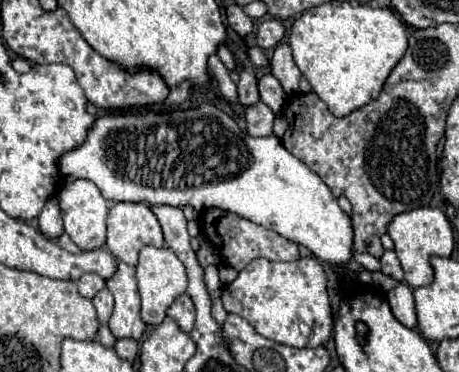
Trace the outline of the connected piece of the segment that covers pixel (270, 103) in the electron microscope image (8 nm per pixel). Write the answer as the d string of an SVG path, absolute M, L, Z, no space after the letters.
M264 74L258 80L258 92L260 92L260 100L272 110L272 112L280 112L284 102L286 102L286 92L282 88L282 84L272 76L272 74Z

